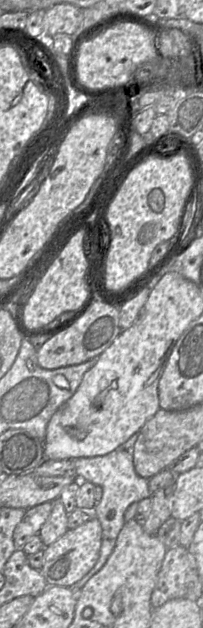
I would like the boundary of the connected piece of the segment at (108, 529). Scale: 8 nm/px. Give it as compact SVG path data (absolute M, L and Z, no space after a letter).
M115 450L104 456L69 459L74 461L77 478L80 481L92 482L102 488L102 498L93 509L93 515L98 518L102 527L102 545L100 556L94 567L80 579L73 588L76 592L87 583L106 563L113 552L118 535L125 524L125 511L133 502L151 497L148 480L139 476L134 468L132 452Z

